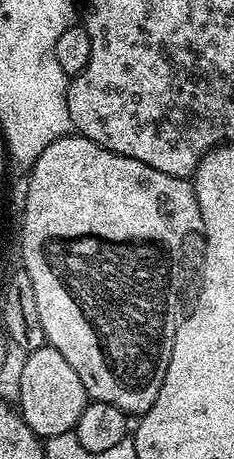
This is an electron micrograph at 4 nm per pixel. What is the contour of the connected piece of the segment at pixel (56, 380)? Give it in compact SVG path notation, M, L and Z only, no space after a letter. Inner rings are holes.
M48 345L28 352L24 358L21 376L17 379L16 400L23 421L27 421L29 428L42 440L73 431L83 409L91 401L83 389L83 381L79 381L79 373L67 365L63 353Z

